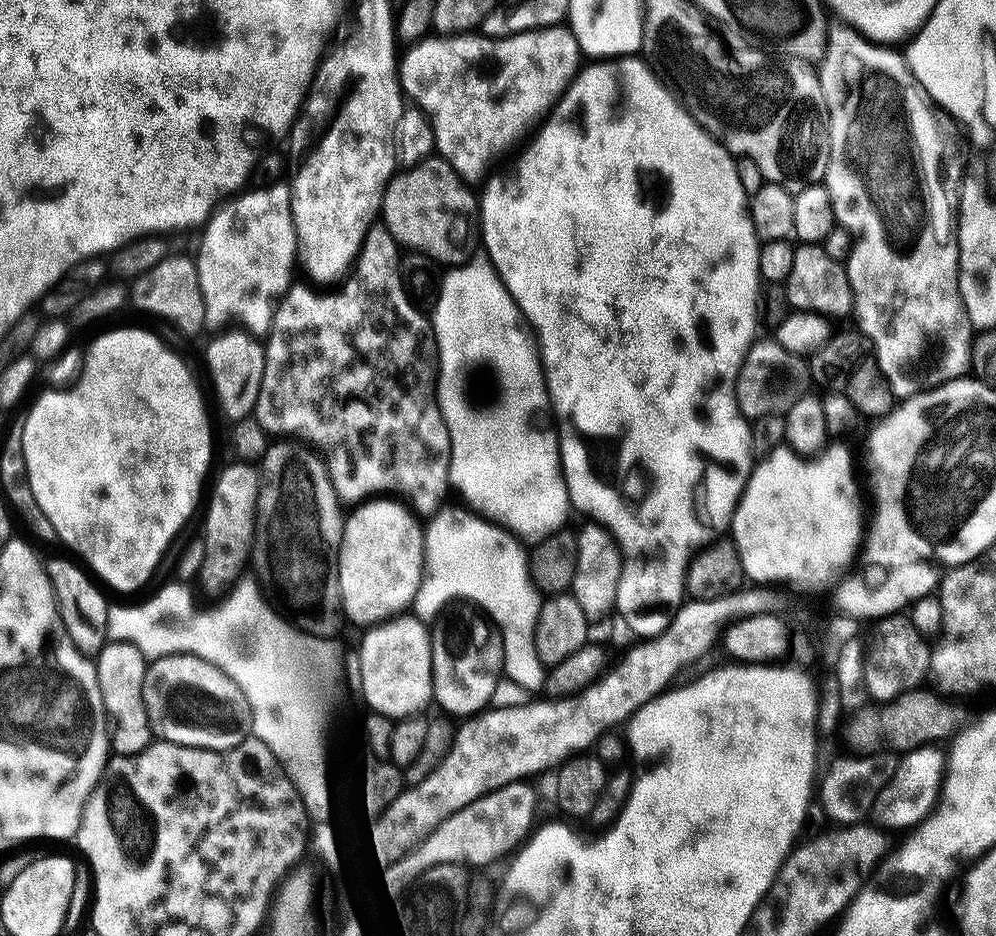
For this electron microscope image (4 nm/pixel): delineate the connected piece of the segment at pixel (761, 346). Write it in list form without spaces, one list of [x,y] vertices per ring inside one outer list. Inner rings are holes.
[[[757,339],[749,348],[746,358],[742,362],[740,372],[736,376],[736,406],[744,415],[745,420],[755,422],[761,420],[763,416],[778,416],[786,414],[794,406],[794,402],[805,395],[804,380],[806,384],[806,364],[801,357],[793,352],[786,351],[775,339]]]

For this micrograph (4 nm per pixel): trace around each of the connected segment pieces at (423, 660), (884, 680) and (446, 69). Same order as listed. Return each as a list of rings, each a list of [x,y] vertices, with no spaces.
[[[401,614],[391,620],[385,620],[375,626],[369,627],[368,632],[360,640],[360,645],[358,645],[358,651],[360,657],[362,658],[362,690],[359,695],[365,700],[369,705],[367,706],[373,712],[381,712],[387,716],[393,718],[399,718],[399,716],[412,716],[415,712],[420,712],[429,703],[433,703],[434,697],[432,695],[432,645],[434,643],[433,637],[428,637],[429,625],[425,621],[417,618],[412,614]]]
[[[889,614],[879,621],[876,637],[866,644],[866,659],[864,661],[864,685],[869,697],[876,702],[895,702],[899,696],[907,692],[917,691],[920,684],[930,672],[930,648],[924,645],[920,632],[904,617],[904,614]]]
[[[567,26],[536,28],[533,32],[498,37],[438,34],[433,38],[415,41],[405,48],[408,49],[405,52],[403,49],[398,60],[400,87],[405,97],[428,115],[436,139],[435,151],[443,160],[450,162],[450,166],[454,166],[465,182],[479,181],[496,151],[524,131],[534,118],[547,113],[563,96],[582,67],[580,46]]]

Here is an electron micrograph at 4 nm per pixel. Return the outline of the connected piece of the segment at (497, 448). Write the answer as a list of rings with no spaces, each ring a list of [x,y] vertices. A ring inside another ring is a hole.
[[[473,258],[466,264],[452,266],[447,269],[448,272],[438,284],[438,295],[435,297],[436,309],[430,312],[432,321],[432,333],[436,335],[436,355],[438,357],[438,399],[442,418],[447,423],[448,433],[450,434],[450,478],[449,485],[453,489],[460,491],[460,496],[465,505],[474,512],[479,512],[481,516],[505,527],[509,532],[525,541],[536,540],[543,541],[545,538],[553,536],[555,532],[561,531],[568,520],[570,505],[568,502],[568,487],[564,481],[564,469],[560,467],[560,437],[558,435],[557,425],[554,423],[554,413],[552,411],[552,401],[548,398],[548,381],[544,379],[544,366],[540,363],[540,350],[536,343],[535,335],[531,328],[528,327],[524,315],[521,314],[520,308],[514,302],[514,298],[506,290],[506,286],[501,282],[500,275],[494,270],[494,266],[488,263],[484,258]],[[490,358],[496,364],[502,381],[502,391],[506,398],[502,400],[502,407],[494,410],[494,414],[474,416],[464,400],[464,395],[460,393],[460,380],[462,379],[462,364],[472,360],[485,360]]]

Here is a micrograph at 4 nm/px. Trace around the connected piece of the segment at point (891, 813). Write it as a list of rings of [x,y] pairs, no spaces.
[[[936,746],[913,748],[899,757],[894,774],[872,806],[870,816],[879,827],[885,830],[893,830],[892,828],[911,830],[932,813],[940,798],[940,786],[944,782],[946,767],[945,753],[939,752],[940,750]]]

